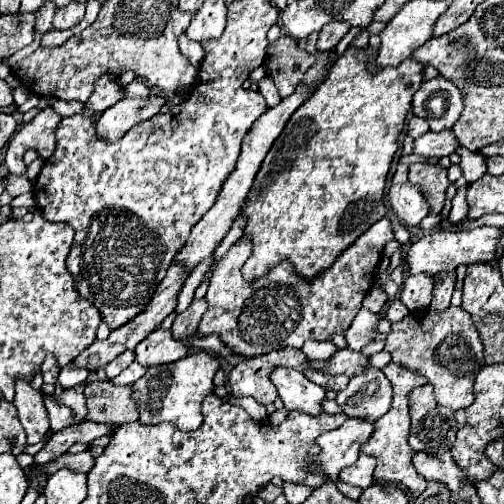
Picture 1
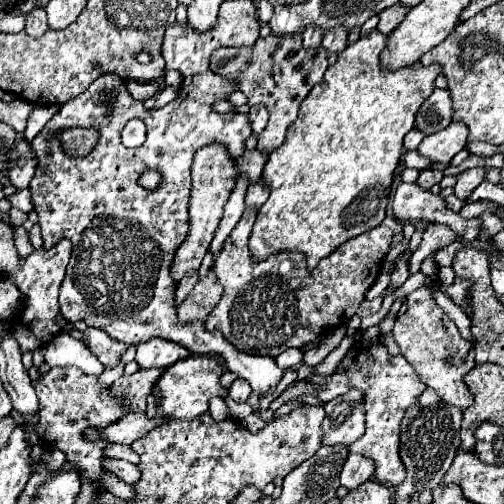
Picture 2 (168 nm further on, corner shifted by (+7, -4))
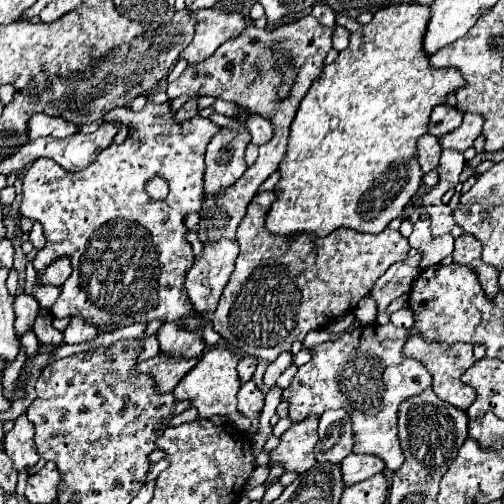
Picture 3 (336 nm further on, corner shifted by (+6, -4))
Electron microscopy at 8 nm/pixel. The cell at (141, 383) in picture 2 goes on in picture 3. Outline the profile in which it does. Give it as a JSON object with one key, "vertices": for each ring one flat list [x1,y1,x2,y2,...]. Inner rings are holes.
{"vertices":[[156,354,154,358,140,362,134,370,138,374,148,374,154,378,154,388,156,392,172,392,174,384,182,380,182,376,198,362,198,358,170,358,170,356,160,356]]}

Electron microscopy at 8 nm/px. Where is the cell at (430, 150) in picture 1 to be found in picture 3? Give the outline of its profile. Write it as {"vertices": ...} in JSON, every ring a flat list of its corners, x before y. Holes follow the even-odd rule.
{"vertices":[[464,114,464,120,462,120,462,124,460,124,456,130,440,136,440,140,438,140,438,142,440,142,440,148,442,148,442,150,452,148,452,150,464,152,464,150,470,148,472,142,480,136,482,124,484,124,482,116]]}

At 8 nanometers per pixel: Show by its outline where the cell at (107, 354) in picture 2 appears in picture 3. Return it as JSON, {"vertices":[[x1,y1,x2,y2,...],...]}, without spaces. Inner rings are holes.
{"vertices":[[72,318,68,328,64,330,66,344,84,344,84,342,90,344,90,342,94,342,94,338,96,338,96,328,78,318]]}

